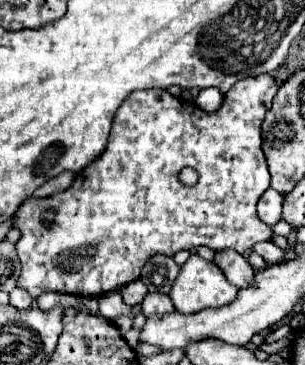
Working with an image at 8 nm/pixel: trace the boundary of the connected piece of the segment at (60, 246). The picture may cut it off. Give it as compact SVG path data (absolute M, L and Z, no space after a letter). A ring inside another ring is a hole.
M262 74L262 76L250 76L246 80L240 80L238 84L234 84L234 88L230 88L230 92L224 96L224 104L220 106L220 110L208 114L204 110L200 110L192 100L182 100L182 98L174 98L172 94L168 94L166 90L138 90L132 92L124 102L122 108L118 108L116 116L114 116L114 124L112 124L112 132L108 138L108 146L104 150L104 154L100 158L96 158L92 164L88 164L72 182L72 186L60 194L54 196L46 196L46 198L30 198L26 200L16 214L16 228L22 232L22 238L18 240L16 248L18 248L18 258L22 262L22 272L18 278L18 288L26 290L32 298L38 298L44 292L58 292L58 294L74 294L74 296L92 296L98 298L102 294L120 290L122 286L134 282L140 278L140 272L146 264L146 260L150 260L156 254L164 254L164 256L174 256L180 250L192 250L198 246L208 246L212 250L226 250L232 248L238 254L244 254L246 250L250 250L254 244L270 240L272 230L266 228L266 224L262 224L258 220L256 214L256 204L260 200L260 196L268 190L270 184L270 174L268 174L268 164L264 160L264 152L260 148L262 138L260 138L260 124L266 116L266 112L270 110L272 98L278 92L278 84L272 80L270 74ZM182 168L194 168L198 172L198 182L194 186L184 186L178 176L182 172ZM54 208L56 210L56 218L52 226L44 226L42 224L42 214Z

